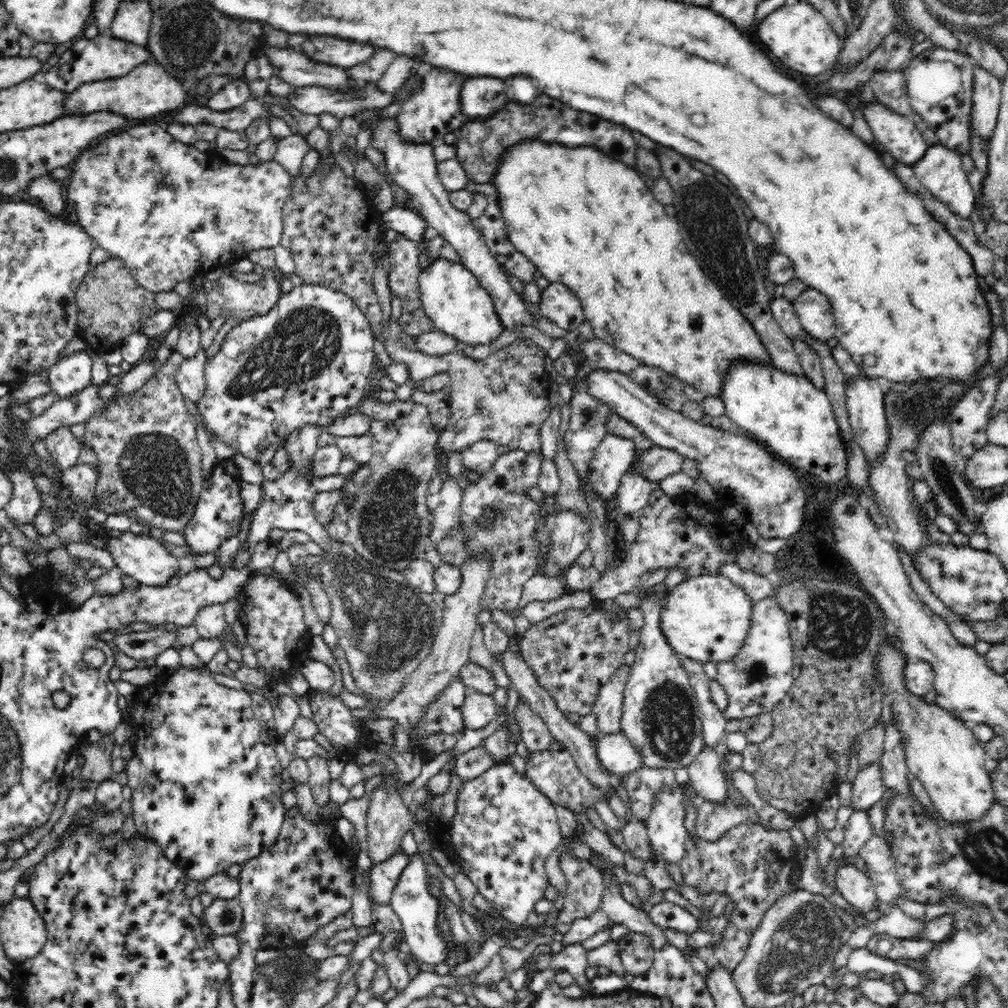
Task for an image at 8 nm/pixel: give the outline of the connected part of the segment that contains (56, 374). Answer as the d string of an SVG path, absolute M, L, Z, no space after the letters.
M76 352L57 361L47 370L47 385L56 397L71 397L91 383L92 359L87 352Z

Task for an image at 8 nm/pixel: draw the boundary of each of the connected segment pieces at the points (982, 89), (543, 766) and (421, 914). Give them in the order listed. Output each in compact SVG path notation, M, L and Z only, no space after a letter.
M976 71L974 75L974 127L972 138L972 152L970 157L975 168L986 170L988 156L980 152L980 145L990 138L996 127L998 110L1001 102L1002 80L985 71Z
M552 739L550 746L546 750L529 752L525 759L525 774L556 806L570 810L575 816L586 814L586 810L595 809L595 804L599 801L608 800L612 790L604 786L598 786L587 776L582 774L578 768L572 753L558 740Z
M417 851L408 856L408 864L398 876L398 882L391 894L390 906L400 919L402 934L414 956L429 965L442 964L448 958L450 950L444 937L440 935L440 929L436 923L438 922L439 899L434 899L428 893L426 878L428 877L424 857L422 852Z

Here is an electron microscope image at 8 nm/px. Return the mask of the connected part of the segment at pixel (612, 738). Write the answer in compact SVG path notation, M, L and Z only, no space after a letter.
M618 732L596 737L597 757L603 768L612 775L625 775L645 766L641 752Z

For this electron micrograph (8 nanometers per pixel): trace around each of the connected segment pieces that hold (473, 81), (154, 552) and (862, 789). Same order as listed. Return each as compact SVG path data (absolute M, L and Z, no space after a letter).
M468 78L461 96L467 118L481 119L494 115L509 103L506 86L500 78Z
M130 531L123 532L120 538L110 538L108 550L116 566L124 575L132 576L138 585L156 588L166 586L170 581L180 578L181 569L178 560L164 548L155 534L146 531L142 535L136 535Z
M872 762L860 768L851 784L853 792L851 807L854 811L872 808L882 798L886 788L879 763Z

